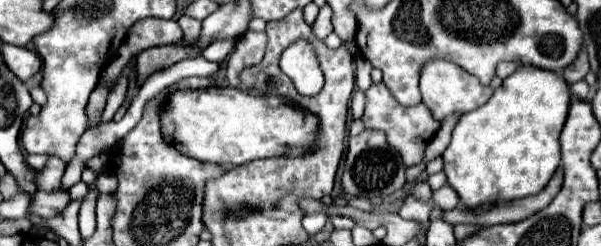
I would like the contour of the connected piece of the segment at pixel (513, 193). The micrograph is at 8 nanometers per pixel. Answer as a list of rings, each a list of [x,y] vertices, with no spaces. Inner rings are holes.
[[[519,65],[517,71],[515,71],[513,75],[509,75],[509,77],[501,83],[501,87],[497,87],[497,89],[493,91],[491,99],[489,99],[483,107],[479,107],[479,109],[475,109],[475,111],[471,111],[471,113],[461,115],[459,121],[457,121],[457,125],[455,125],[455,129],[453,129],[451,143],[449,143],[449,147],[445,149],[445,153],[443,153],[443,161],[445,161],[445,169],[443,169],[443,171],[445,171],[445,175],[447,175],[447,183],[459,193],[461,203],[467,205],[467,207],[479,207],[479,205],[491,205],[491,203],[495,203],[497,199],[509,199],[509,201],[513,201],[513,199],[521,199],[521,197],[529,197],[529,195],[537,195],[537,193],[549,183],[549,179],[553,177],[553,173],[555,173],[557,167],[561,165],[559,133],[561,133],[563,123],[565,123],[565,119],[567,119],[569,103],[571,103],[569,83],[567,83],[559,73],[555,73],[555,71],[547,71],[547,69],[539,69],[539,67],[533,67],[533,65]]]

